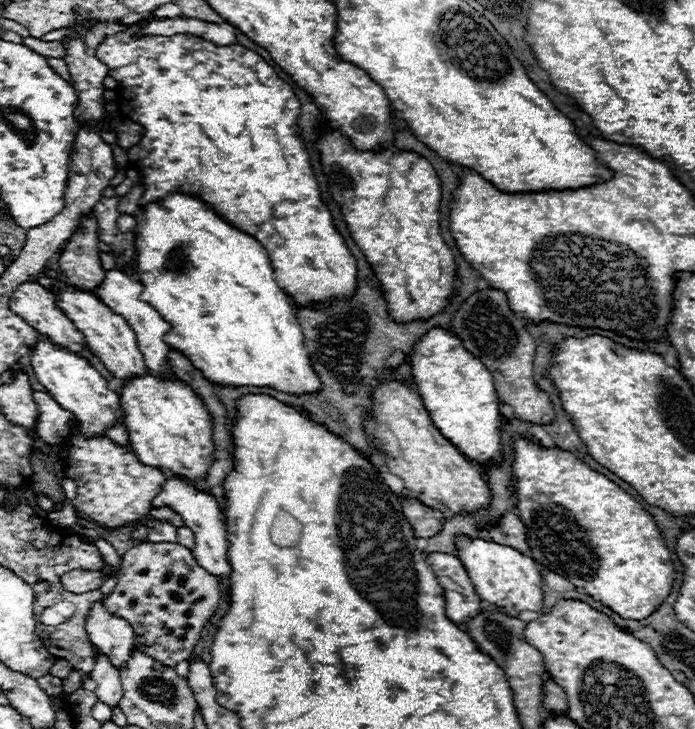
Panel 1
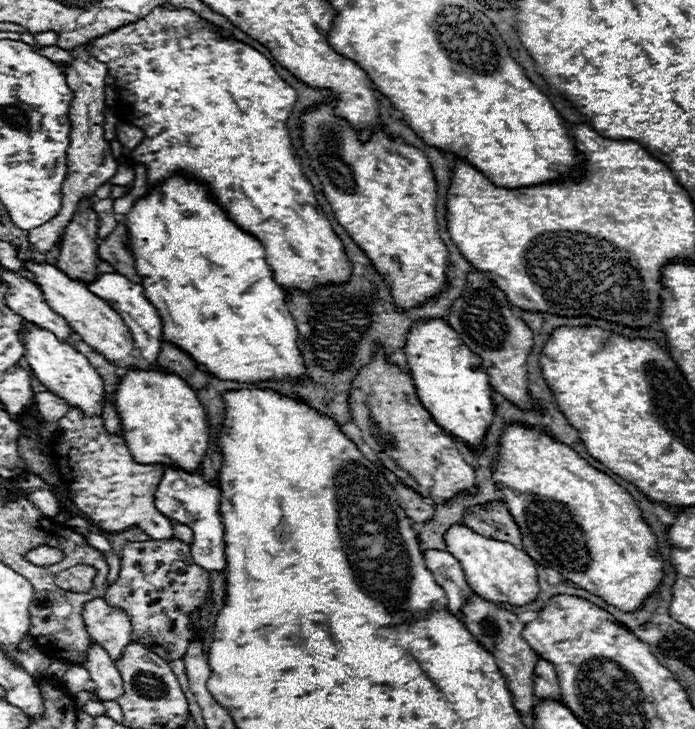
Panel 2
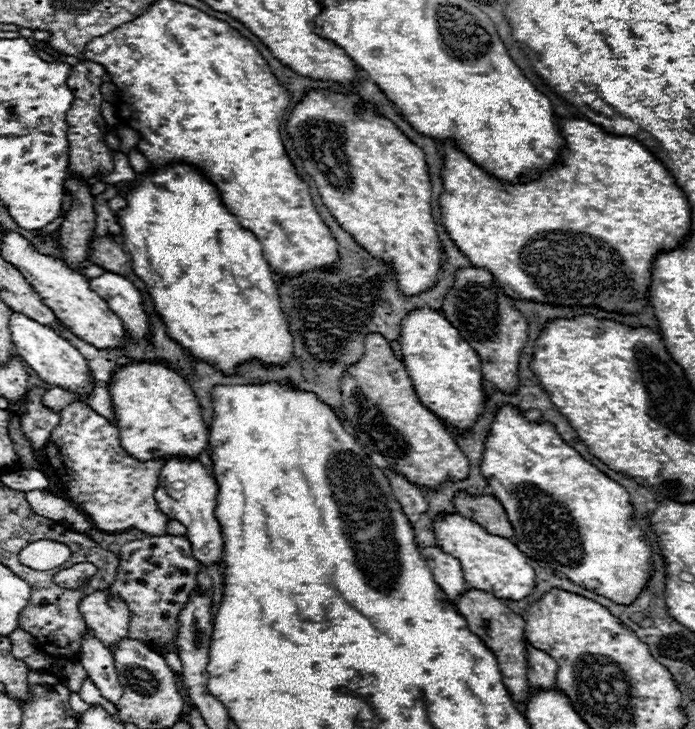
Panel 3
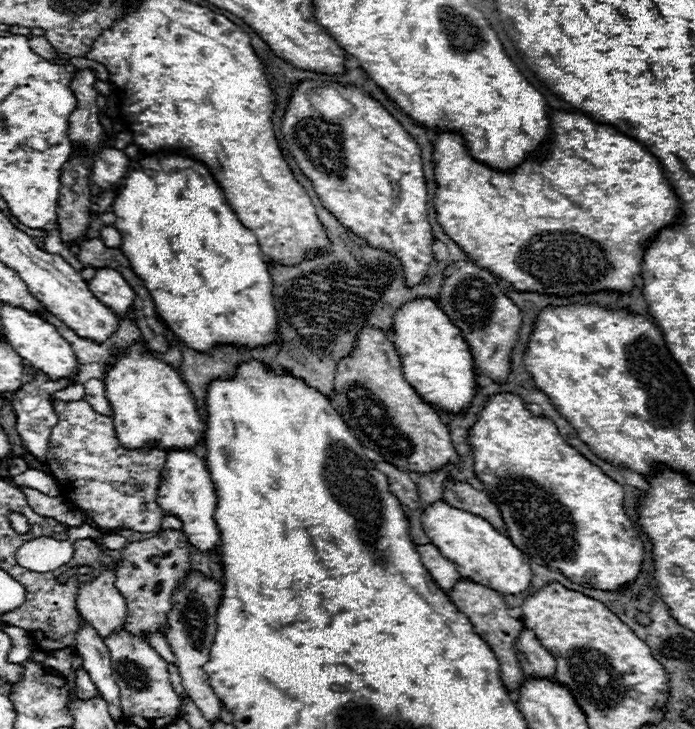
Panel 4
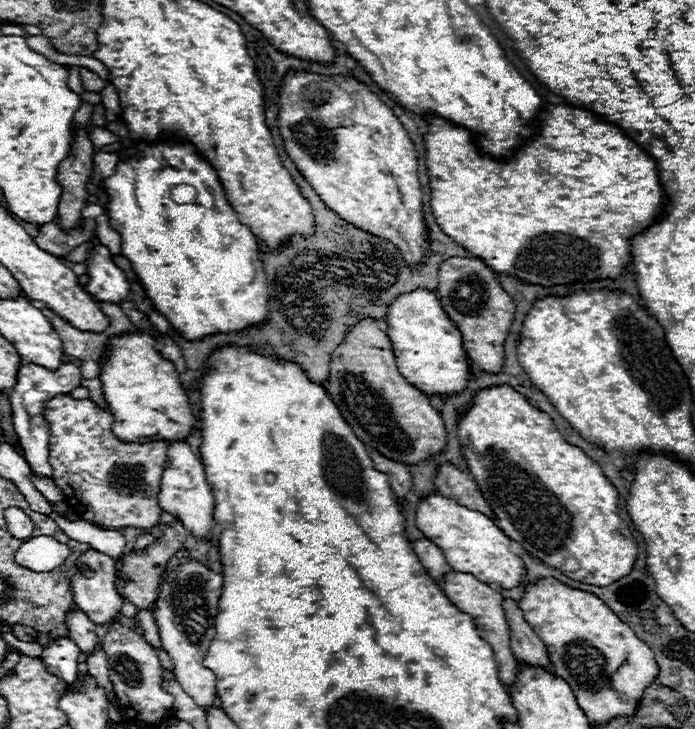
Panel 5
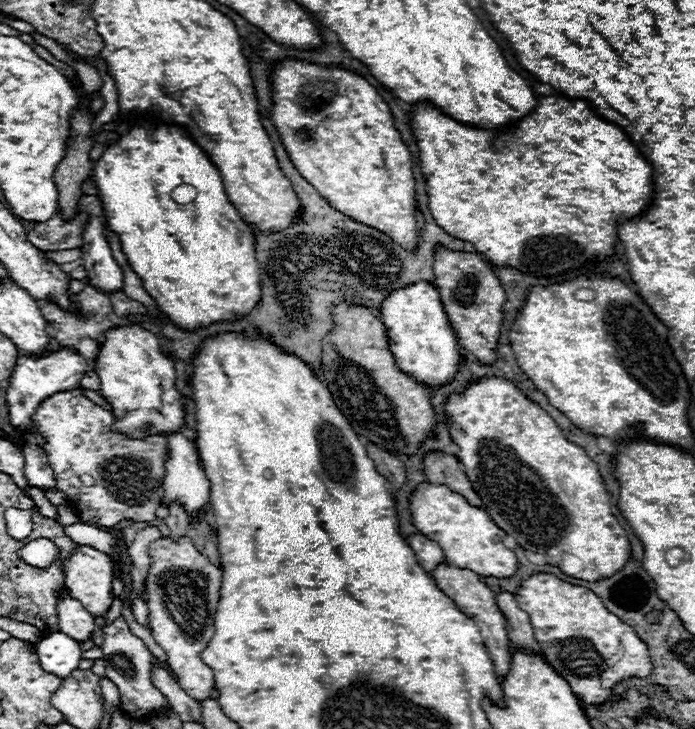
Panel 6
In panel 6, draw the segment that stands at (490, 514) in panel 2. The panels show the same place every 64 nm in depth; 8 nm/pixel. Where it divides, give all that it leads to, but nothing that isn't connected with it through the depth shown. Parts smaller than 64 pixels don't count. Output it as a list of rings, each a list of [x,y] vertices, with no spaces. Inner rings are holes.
[[[440,452],[426,454],[424,466],[426,466],[426,476],[430,482],[446,484],[446,488],[450,488],[452,492],[466,496],[466,500],[470,500],[470,504],[474,504],[476,508],[482,508],[480,496],[474,492],[466,472],[462,470],[462,466],[458,464],[458,460],[454,456],[440,454]]]

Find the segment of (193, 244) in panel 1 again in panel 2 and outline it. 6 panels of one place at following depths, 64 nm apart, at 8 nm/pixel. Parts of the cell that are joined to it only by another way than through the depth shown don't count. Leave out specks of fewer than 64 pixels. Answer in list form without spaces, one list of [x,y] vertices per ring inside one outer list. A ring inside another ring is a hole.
[[[172,176],[162,188],[150,192],[148,196],[142,196],[134,204],[134,208],[126,214],[126,220],[128,220],[128,238],[130,238],[130,250],[132,250],[132,256],[136,262],[136,272],[142,278],[146,300],[150,300],[150,304],[154,304],[154,308],[158,310],[158,314],[164,322],[164,340],[166,342],[184,350],[198,366],[202,366],[208,374],[216,376],[218,380],[250,382],[250,384],[264,382],[264,380],[284,382],[284,380],[300,380],[306,374],[306,366],[302,364],[302,354],[298,352],[298,340],[296,340],[298,330],[294,328],[294,318],[290,316],[290,312],[286,312],[286,292],[272,276],[272,268],[266,262],[264,246],[252,234],[240,230],[226,216],[226,212],[220,210],[220,206],[208,196],[208,190],[202,184],[184,180],[182,176]]]

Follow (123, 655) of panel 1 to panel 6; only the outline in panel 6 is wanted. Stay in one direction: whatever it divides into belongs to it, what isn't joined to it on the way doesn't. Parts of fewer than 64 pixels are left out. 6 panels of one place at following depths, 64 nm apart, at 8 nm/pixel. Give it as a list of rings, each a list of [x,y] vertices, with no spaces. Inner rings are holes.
[[[80,546],[66,562],[64,562],[64,572],[66,572],[66,588],[70,596],[74,596],[78,602],[84,604],[84,608],[92,614],[92,618],[106,616],[108,610],[112,608],[114,596],[112,596],[112,562],[110,556],[104,552],[98,552],[92,546]]]

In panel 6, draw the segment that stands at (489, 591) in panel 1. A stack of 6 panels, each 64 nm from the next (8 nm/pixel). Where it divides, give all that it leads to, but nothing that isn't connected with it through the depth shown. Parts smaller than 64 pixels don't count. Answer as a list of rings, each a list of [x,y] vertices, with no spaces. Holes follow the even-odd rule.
[[[430,482],[420,484],[418,490],[412,492],[410,512],[412,524],[430,540],[436,540],[442,546],[444,556],[450,564],[464,570],[472,570],[478,576],[510,578],[516,574],[520,562],[516,554],[504,546],[506,532],[498,528],[484,510],[470,506],[462,496],[448,490],[446,486]]]

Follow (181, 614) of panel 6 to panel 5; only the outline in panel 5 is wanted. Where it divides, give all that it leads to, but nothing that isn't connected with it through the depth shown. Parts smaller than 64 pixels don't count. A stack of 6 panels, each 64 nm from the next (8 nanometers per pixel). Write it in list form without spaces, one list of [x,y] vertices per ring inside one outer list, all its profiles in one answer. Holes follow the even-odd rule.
[[[186,550],[178,552],[180,558],[180,568],[170,574],[170,578],[160,586],[162,596],[158,600],[158,608],[154,612],[156,626],[162,636],[164,650],[168,652],[172,664],[174,664],[174,676],[176,682],[182,686],[182,690],[194,698],[194,702],[202,708],[208,710],[216,706],[216,690],[214,690],[214,674],[202,666],[206,652],[210,648],[210,642],[216,634],[214,628],[214,618],[216,618],[216,608],[218,600],[222,594],[222,576],[214,574],[206,566],[202,566],[196,560],[190,560]]]

